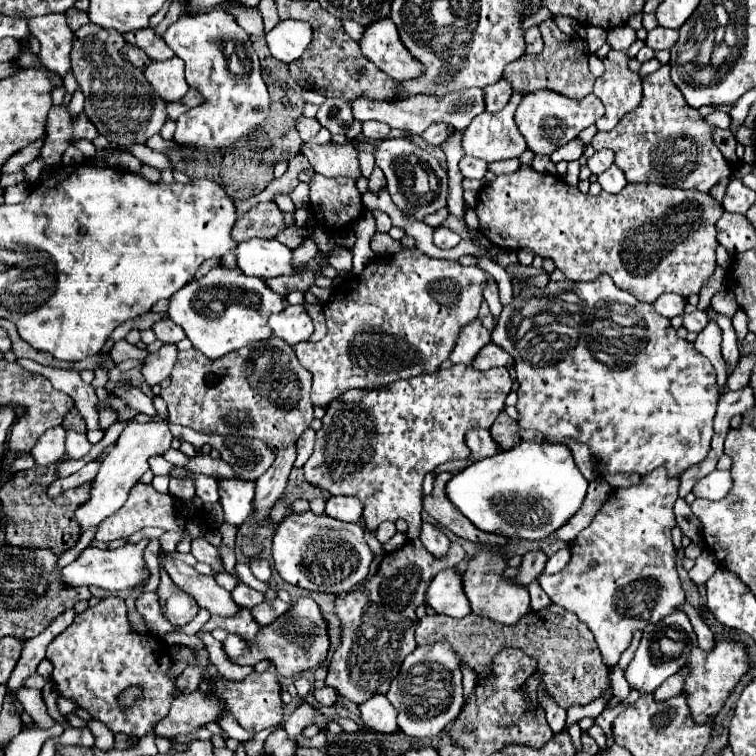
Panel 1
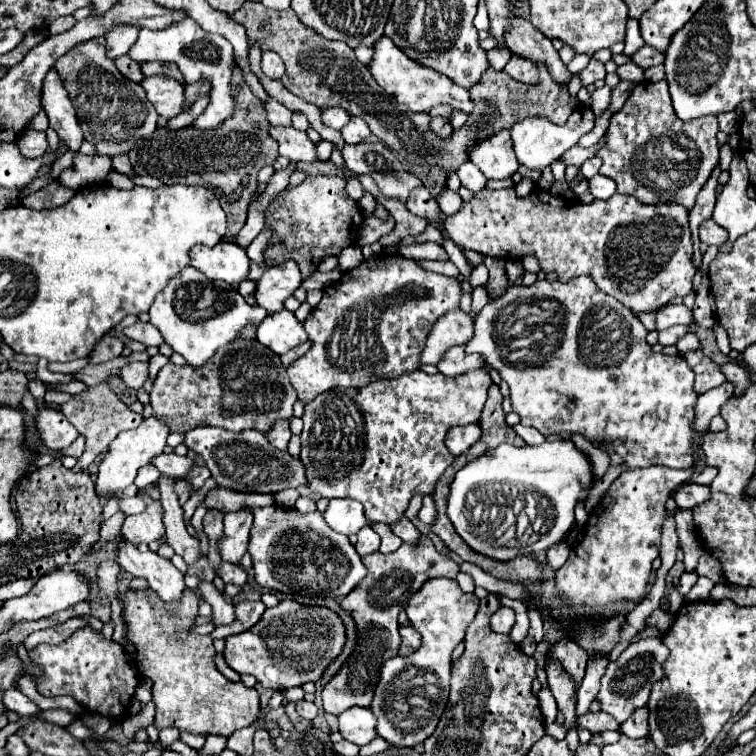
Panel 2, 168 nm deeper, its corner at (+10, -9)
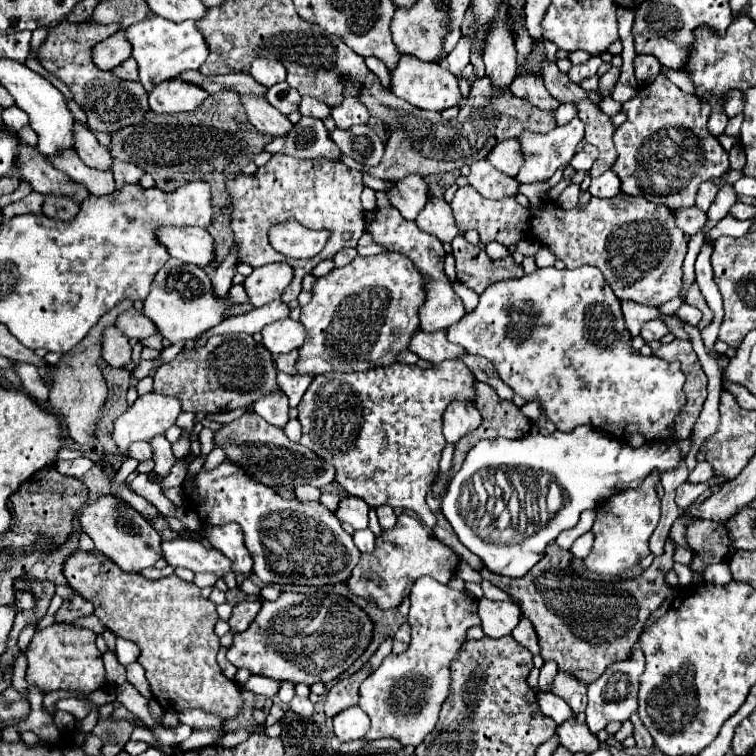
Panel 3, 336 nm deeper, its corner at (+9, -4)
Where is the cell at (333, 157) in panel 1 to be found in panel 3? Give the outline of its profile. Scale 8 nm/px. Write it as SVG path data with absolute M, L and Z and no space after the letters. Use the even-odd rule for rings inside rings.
M243 95L243 105L247 111L249 121L261 131L271 137L283 137L293 129L293 123L289 121L287 115L279 113L273 109L273 105L267 99L257 99L257 97L245 97Z

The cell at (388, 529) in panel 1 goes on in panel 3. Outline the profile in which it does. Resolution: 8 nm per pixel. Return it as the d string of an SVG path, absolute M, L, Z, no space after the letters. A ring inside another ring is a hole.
M371 529L355 531L353 541L355 541L355 545L359 547L361 553L373 553L373 549L375 549L375 535L371 533Z

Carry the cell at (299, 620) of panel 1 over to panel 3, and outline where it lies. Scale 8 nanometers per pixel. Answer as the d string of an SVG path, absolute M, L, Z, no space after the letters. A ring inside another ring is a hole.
M281 593L273 603L263 601L259 615L247 631L233 635L227 659L235 667L249 669L253 675L277 681L331 683L365 651L371 633L373 625L367 613L341 595Z

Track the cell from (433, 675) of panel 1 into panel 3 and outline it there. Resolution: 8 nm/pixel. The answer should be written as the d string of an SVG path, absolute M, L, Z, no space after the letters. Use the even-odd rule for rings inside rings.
M421 577L411 589L411 609L407 615L411 625L409 649L401 655L389 655L363 681L359 707L371 717L371 729L365 739L393 737L403 747L419 745L433 731L439 709L449 693L449 663L465 641L465 631L481 625L477 617L477 599L465 591L441 585L433 577Z

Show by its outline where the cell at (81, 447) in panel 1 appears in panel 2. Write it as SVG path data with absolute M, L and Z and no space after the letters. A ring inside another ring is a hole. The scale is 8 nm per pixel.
M36 400L36 408L38 408L36 426L38 426L40 438L46 448L50 448L54 452L62 452L78 438L76 428L68 426L68 420L64 418L64 414L44 406L42 400Z

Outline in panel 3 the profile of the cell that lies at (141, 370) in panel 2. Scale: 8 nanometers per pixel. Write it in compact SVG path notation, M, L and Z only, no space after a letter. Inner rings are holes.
M109 327L103 333L103 359L111 367L121 367L121 369L125 369L127 363L131 361L129 339L117 333L115 327Z

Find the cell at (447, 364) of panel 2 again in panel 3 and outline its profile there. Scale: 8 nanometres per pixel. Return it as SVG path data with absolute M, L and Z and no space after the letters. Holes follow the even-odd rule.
M417 331L413 335L413 345L409 349L429 363L443 363L447 359L459 359L461 355L467 353L459 345L453 345L451 341L447 341L445 331L441 331L441 333Z

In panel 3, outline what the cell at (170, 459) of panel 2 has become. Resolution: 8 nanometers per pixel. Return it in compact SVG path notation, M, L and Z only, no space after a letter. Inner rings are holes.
M133 443L131 445L131 457L133 459L137 459L137 461L145 461L145 459L151 459L153 457L153 447L151 447L151 443Z

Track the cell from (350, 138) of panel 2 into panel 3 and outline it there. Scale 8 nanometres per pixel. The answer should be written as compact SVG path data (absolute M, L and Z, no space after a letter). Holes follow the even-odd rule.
M347 85L347 99L345 99L341 105L333 107L331 117L333 117L333 121L337 123L339 129L351 129L351 127L355 127L355 125L367 125L367 121L369 121L369 111L367 111L367 107L361 105L361 103L353 97L353 93L355 93L355 89L351 89L351 87Z

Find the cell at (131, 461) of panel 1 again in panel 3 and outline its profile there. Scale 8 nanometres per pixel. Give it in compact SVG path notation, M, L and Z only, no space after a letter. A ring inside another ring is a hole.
M149 393L137 399L117 421L113 429L113 439L119 453L127 459L129 447L135 441L151 441L157 435L165 435L171 425L175 425L181 413L181 403L173 397Z

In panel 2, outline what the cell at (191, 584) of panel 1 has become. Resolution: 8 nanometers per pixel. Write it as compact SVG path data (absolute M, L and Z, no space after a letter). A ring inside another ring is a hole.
M120 540L116 546L118 564L122 570L130 572L132 576L142 576L148 580L150 588L164 600L180 600L182 590L186 590L184 576L178 572L178 568L166 560L160 558L156 552L148 548L148 544L132 544L126 540Z

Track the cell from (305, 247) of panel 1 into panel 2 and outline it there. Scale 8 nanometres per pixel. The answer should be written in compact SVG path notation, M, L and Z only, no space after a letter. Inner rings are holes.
M292 260L280 266L266 268L262 278L256 282L256 290L254 290L258 306L268 310L268 314L280 312L284 308L284 300L294 294L300 282L302 282L300 270Z

